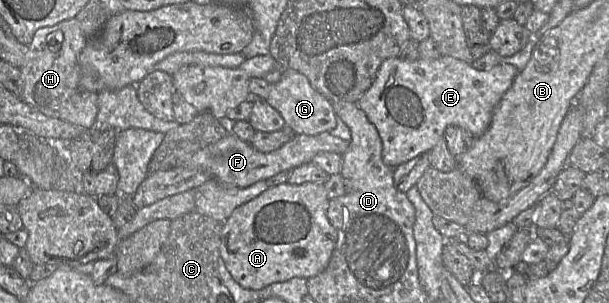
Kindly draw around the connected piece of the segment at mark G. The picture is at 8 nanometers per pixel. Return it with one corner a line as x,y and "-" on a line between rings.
283,70
280,80
270,84
266,101
280,113
286,126
295,135
318,135
330,132
337,125
332,103
313,88
306,76
297,71

